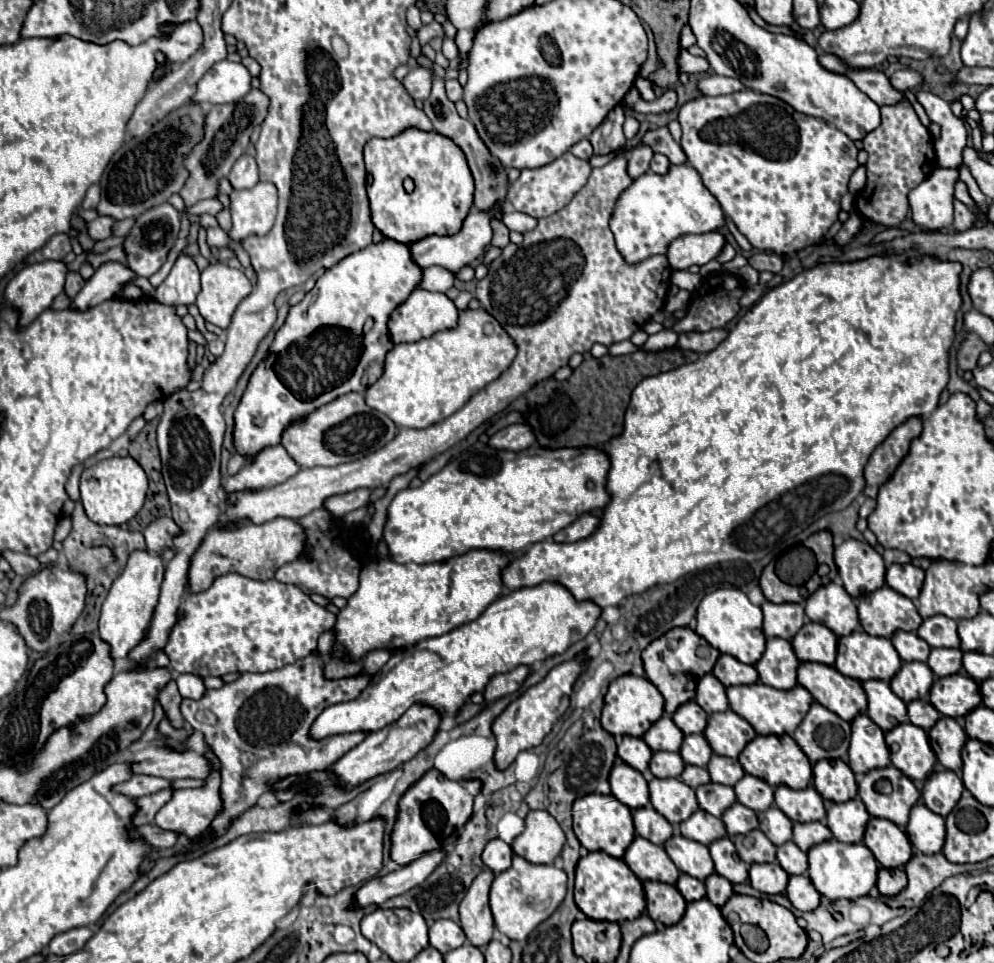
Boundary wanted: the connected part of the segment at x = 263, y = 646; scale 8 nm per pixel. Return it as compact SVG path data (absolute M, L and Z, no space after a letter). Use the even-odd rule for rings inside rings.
M241 574L219 576L213 586L201 594L185 596L185 618L177 622L165 644L173 672L189 672L199 676L223 676L227 672L269 672L293 664L317 650L317 640L325 630L335 626L336 616L319 606L297 586L277 580L251 580Z

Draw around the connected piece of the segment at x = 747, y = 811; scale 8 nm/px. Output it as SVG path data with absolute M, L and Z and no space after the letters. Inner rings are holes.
M735 802L735 804L723 814L721 820L725 822L725 828L727 828L727 834L729 834L729 836L747 834L747 832L759 828L757 814L755 814L751 808L739 804L739 802Z

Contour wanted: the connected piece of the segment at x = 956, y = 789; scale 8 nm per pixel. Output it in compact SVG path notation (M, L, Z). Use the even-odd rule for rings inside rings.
M943 770L943 772L933 772L925 780L921 798L929 810L945 818L949 810L953 810L953 806L959 802L963 790L965 790L963 780L955 772Z

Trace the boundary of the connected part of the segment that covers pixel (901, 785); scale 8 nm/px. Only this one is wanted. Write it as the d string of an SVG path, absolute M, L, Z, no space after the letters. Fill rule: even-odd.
M887 766L887 768L867 772L859 780L859 796L865 802L871 816L891 820L899 828L905 828L911 808L919 802L919 790L895 766ZM881 778L891 782L891 786L893 786L891 794L881 794L875 788L875 784Z

